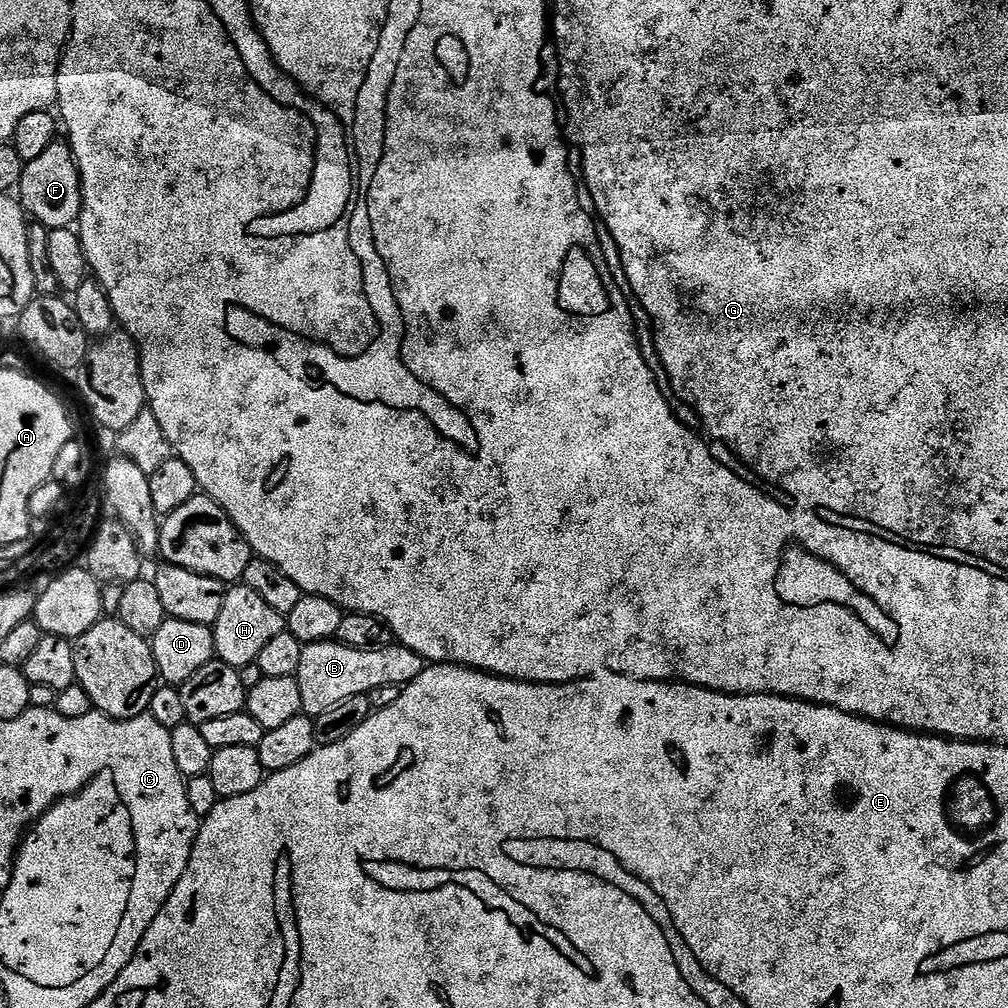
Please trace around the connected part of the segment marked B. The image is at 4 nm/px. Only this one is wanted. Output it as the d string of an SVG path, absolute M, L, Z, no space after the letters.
M323 640L303 645L295 678L302 689L304 712L315 718L326 714L330 706L346 702L346 698L368 696L378 687L395 684L406 686L414 678L418 678L425 667L423 658L399 642L389 642L374 648L351 648L336 640Z

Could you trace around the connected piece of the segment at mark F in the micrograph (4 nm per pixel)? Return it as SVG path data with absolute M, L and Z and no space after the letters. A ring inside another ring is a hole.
M57 142L46 146L38 158L27 161L18 185L18 199L27 215L45 228L71 228L80 219L82 210L82 186L80 171L67 142Z

